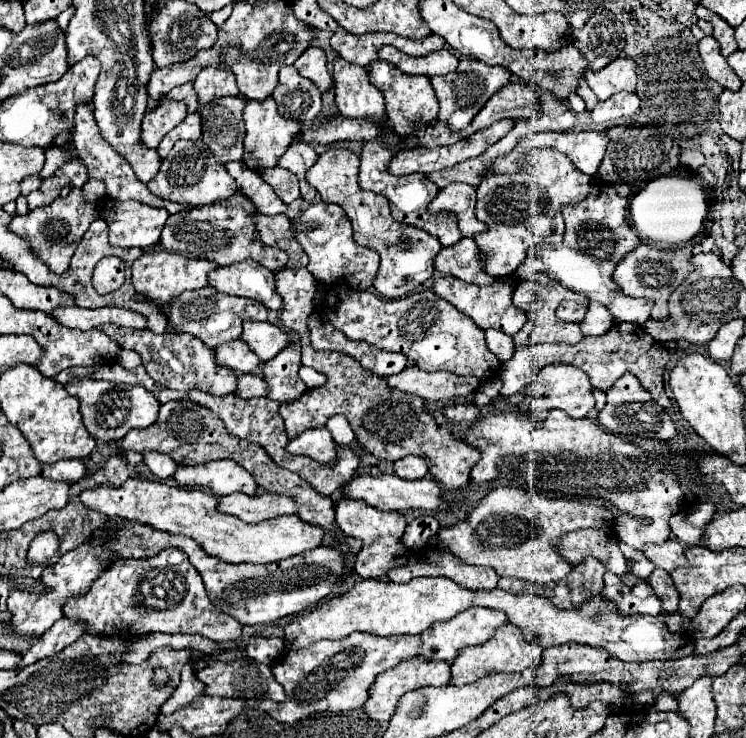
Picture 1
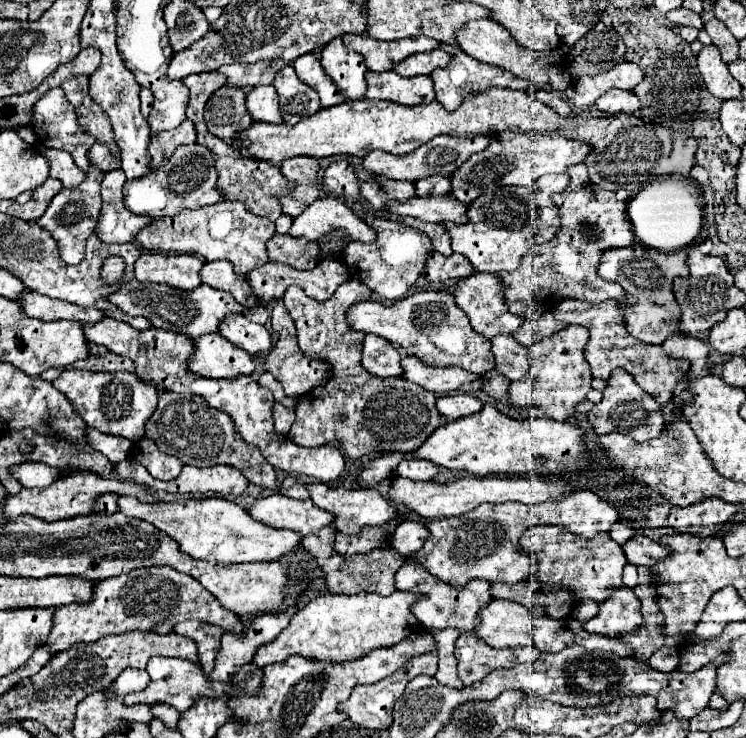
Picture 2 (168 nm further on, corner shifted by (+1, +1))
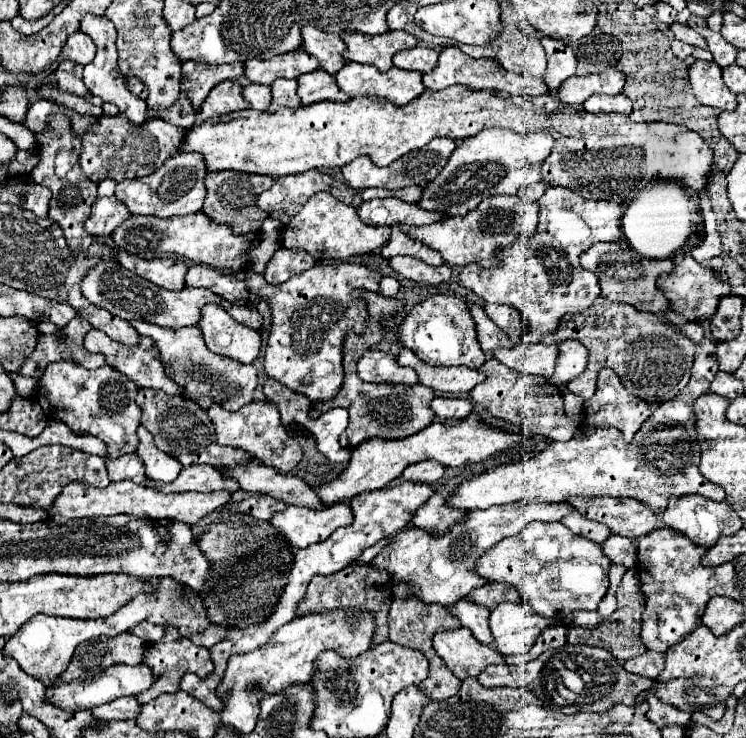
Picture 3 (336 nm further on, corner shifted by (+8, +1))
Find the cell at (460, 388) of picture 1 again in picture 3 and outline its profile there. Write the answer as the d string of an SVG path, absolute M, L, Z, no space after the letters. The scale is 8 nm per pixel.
M407 347L401 349L397 361L403 367L415 369L421 383L439 393L469 393L477 383L485 381L485 373L469 367L431 367L417 359Z

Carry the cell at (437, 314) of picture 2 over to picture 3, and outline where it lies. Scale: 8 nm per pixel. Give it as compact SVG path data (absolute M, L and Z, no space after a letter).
M433 295L415 305L399 325L399 337L403 347L409 347L421 361L429 365L465 365L469 369L479 369L479 365L487 359L475 337L475 321L469 307L463 299L453 295Z

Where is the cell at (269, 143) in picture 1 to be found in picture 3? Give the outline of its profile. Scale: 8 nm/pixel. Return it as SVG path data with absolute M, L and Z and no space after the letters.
M251 83L251 85L243 87L243 99L251 105L251 109L265 111L271 103L271 87Z

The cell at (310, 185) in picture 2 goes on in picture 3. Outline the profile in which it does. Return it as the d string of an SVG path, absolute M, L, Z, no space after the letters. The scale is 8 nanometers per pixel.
M311 169L311 171L301 173L301 175L277 177L275 183L273 183L273 187L271 187L269 191L263 191L263 193L257 197L257 207L259 207L261 211L265 211L271 219L277 219L277 221L281 221L283 225L287 225L287 223L303 209L303 205L309 201L309 197L313 197L313 195L319 193L319 191L329 191L329 193L333 193L333 195L335 195L341 203L345 203L345 205L351 205L351 201L353 201L353 195L351 195L351 191L349 191L349 187L347 187L345 183L335 181L333 177L329 177L329 175L325 175L325 173L317 171L317 169Z

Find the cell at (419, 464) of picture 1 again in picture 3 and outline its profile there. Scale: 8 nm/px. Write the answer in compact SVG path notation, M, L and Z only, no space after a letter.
M427 459L421 463L413 463L403 471L403 479L405 481L415 481L415 483L427 483L433 485L437 483L445 473L445 467L441 467L439 461L435 459Z

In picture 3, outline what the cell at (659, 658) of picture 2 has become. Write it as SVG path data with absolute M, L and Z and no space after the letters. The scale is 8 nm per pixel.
M645 651L639 657L633 657L629 661L623 661L623 667L629 673L643 675L643 677L649 677L649 679L657 679L657 675L665 667L665 655L663 653L657 653L657 651Z

